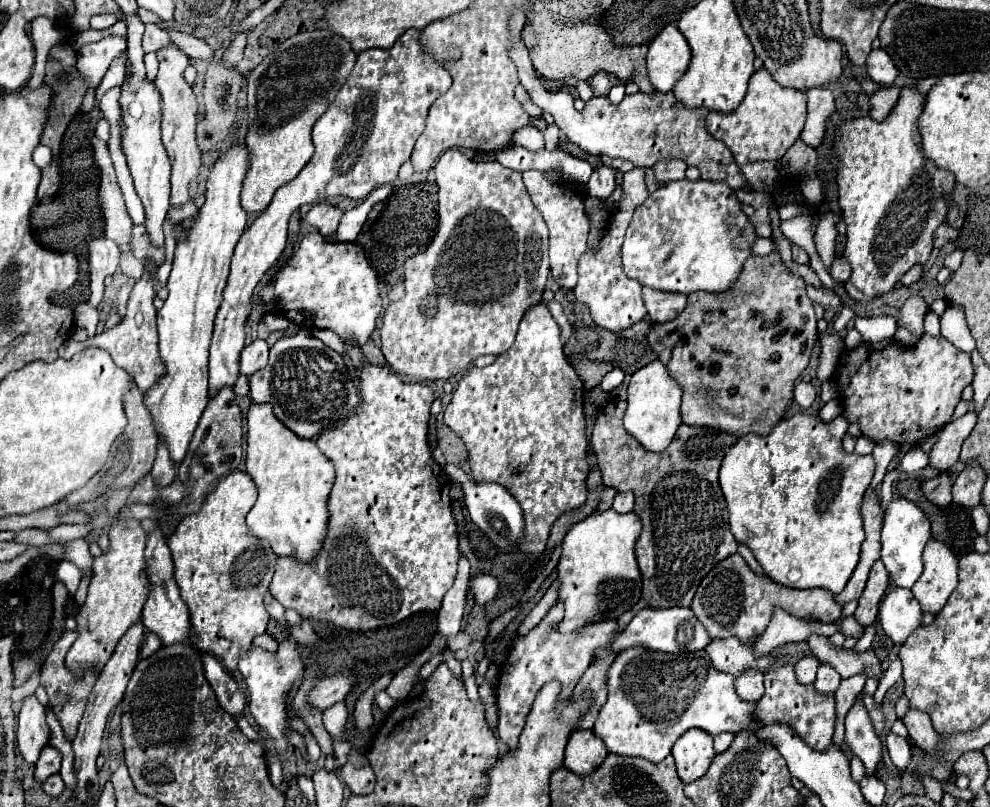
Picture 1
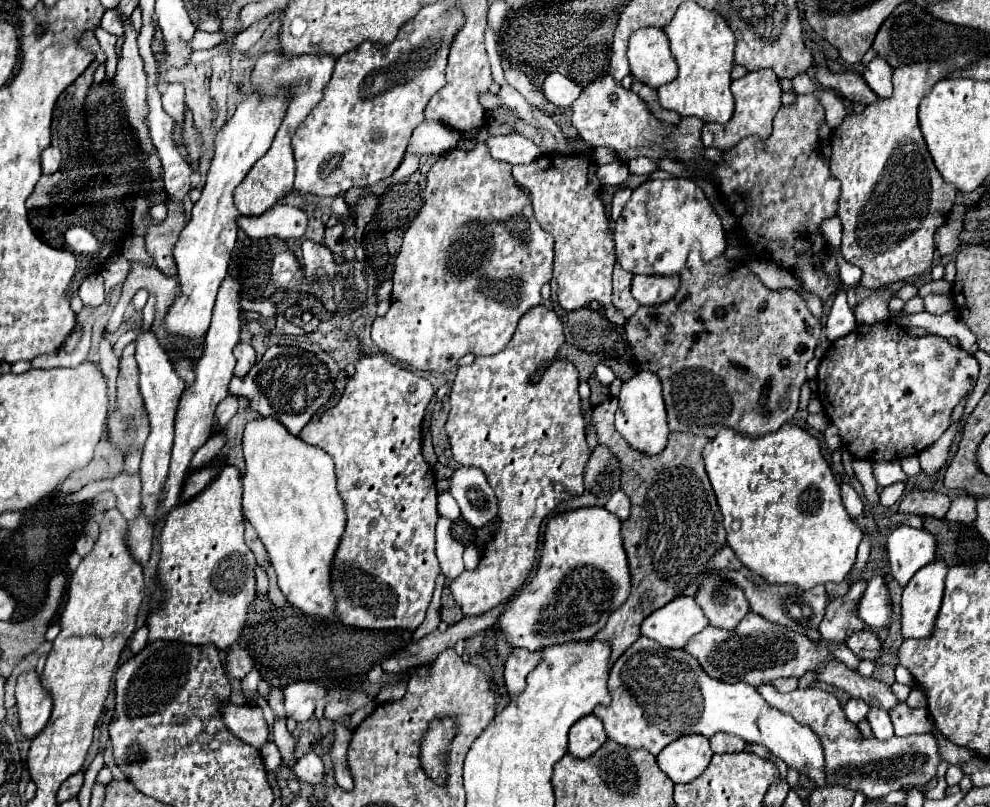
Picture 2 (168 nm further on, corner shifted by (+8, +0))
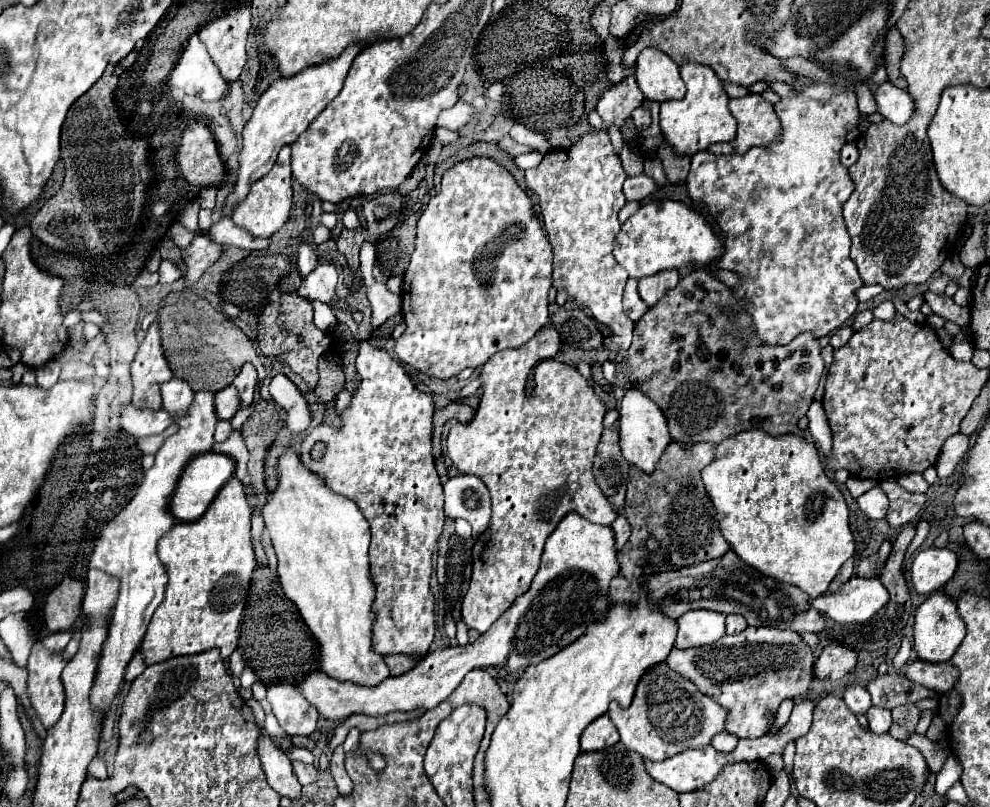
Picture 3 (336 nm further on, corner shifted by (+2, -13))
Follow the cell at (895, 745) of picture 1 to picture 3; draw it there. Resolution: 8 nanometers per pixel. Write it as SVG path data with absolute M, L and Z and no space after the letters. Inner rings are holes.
M873 705L867 711L867 719L869 719L869 729L873 733L887 733L891 727L891 711L887 709L879 709Z

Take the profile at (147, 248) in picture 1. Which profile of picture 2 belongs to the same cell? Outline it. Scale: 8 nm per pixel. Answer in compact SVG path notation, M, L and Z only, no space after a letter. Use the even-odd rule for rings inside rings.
M167 202L169 214L165 222L149 226L145 232L145 248L153 260L153 266L159 268L165 276L175 276L175 260L173 246L177 242L179 232L185 226L185 214L181 202Z

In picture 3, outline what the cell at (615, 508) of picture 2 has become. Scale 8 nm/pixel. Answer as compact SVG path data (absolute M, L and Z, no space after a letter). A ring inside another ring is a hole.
M619 515L619 517L613 521L611 529L613 529L613 533L615 533L615 549L619 551L619 549L627 543L629 533L631 533L631 527L629 527L629 523L627 523L625 515Z

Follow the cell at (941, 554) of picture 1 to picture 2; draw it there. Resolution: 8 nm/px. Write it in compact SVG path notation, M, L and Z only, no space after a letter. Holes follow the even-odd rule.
M935 560L921 568L921 572L903 588L901 626L905 638L925 638L931 634L941 608L947 568L949 566L943 560Z

